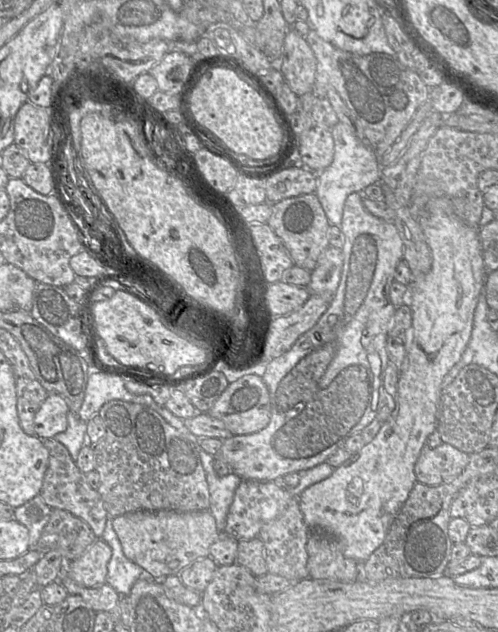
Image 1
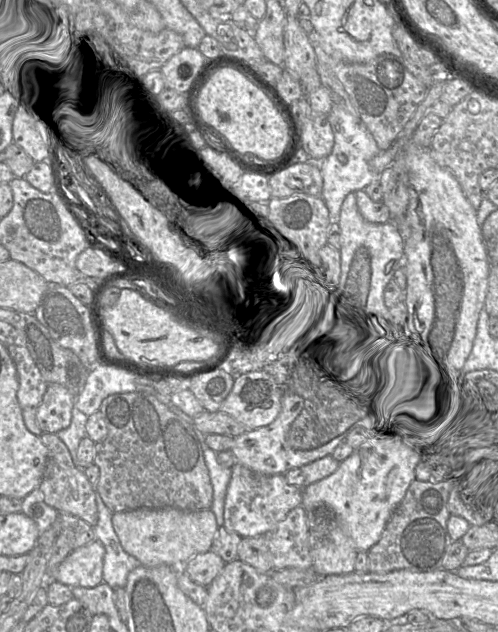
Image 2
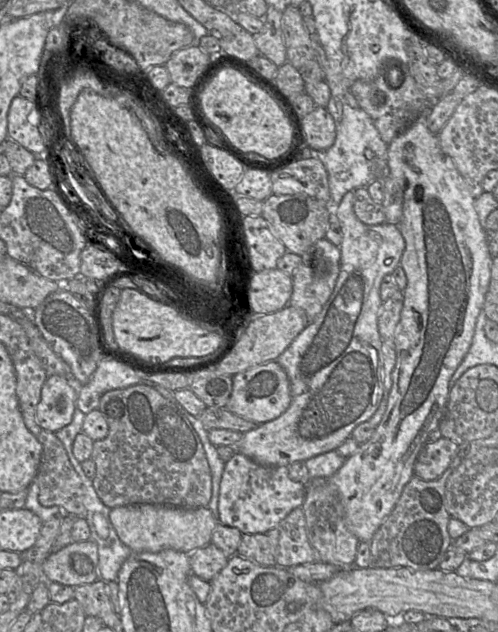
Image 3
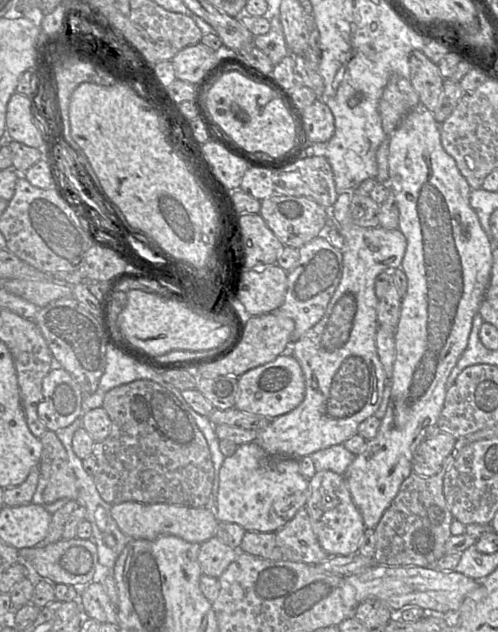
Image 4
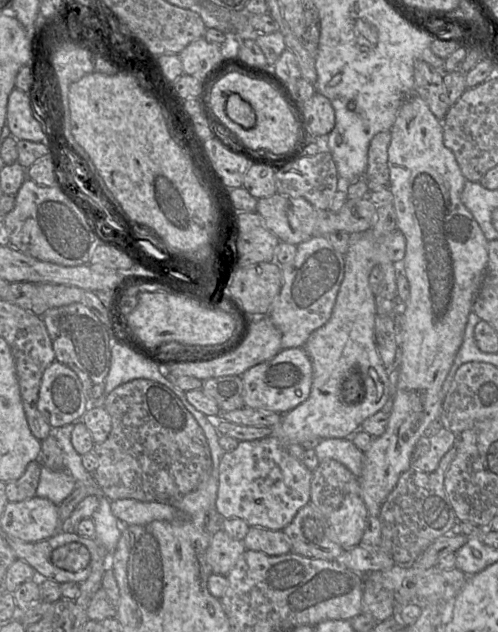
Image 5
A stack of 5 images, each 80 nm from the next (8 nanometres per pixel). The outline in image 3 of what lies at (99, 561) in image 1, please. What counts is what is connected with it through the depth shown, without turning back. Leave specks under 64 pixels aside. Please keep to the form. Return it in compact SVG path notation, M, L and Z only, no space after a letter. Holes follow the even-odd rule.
M92 539L72 542L57 552L51 552L43 563L43 576L47 582L71 587L100 579L97 543Z

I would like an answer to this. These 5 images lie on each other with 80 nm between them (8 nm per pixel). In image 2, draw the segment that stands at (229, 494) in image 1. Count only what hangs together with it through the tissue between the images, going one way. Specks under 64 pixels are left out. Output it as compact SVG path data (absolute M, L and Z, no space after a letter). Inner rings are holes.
M196 429L204 454L204 460L209 471L213 487L213 499L210 510L215 514L218 527L224 523L224 503L227 487L231 479L231 468L223 467L217 461L217 452L212 450L205 442L205 434Z

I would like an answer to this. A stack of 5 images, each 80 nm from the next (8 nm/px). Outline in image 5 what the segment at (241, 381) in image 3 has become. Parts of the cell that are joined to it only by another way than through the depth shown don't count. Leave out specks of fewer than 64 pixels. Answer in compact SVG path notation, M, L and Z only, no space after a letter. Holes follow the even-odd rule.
M303 347L281 349L273 358L246 370L241 377L245 407L285 414L310 395L312 363Z

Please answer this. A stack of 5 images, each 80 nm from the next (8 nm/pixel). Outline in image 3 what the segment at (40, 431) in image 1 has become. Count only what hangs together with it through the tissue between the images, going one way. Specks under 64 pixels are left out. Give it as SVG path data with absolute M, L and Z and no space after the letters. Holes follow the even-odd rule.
M59 375L49 376L41 390L36 422L43 430L56 432L70 424L76 410L78 387Z

